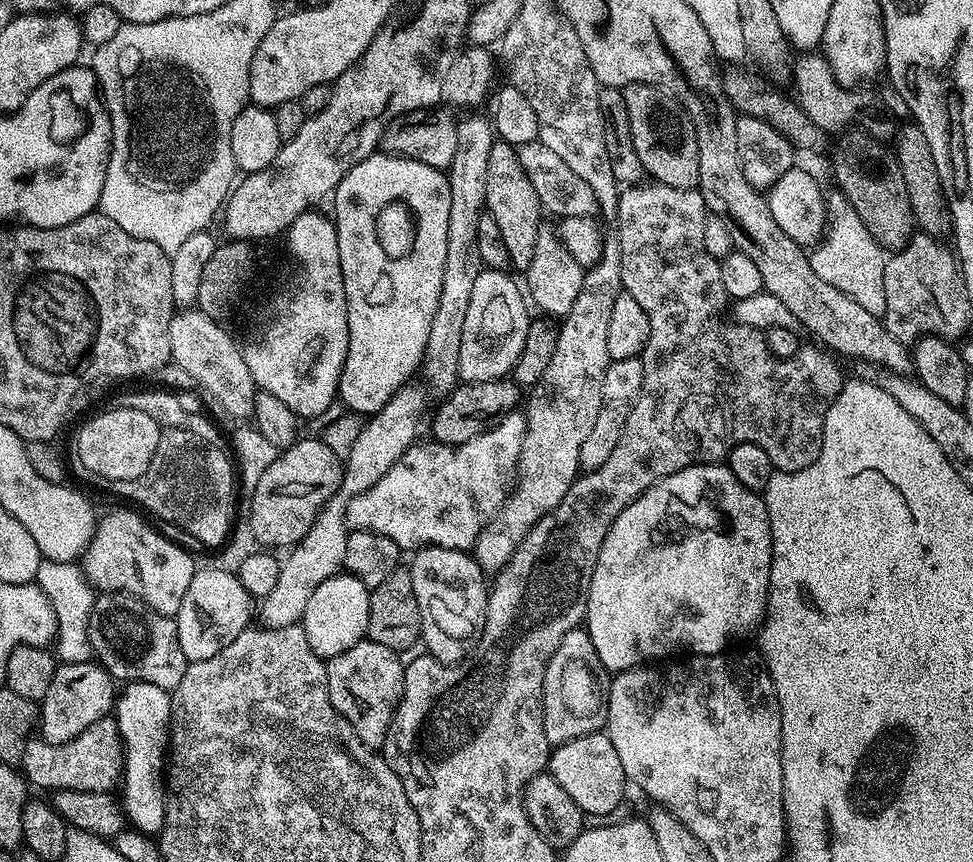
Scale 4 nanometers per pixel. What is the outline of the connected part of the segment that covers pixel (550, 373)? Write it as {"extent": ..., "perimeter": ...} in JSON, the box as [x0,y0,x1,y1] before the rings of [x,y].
{"extent":[474,230,624,574],"perimeter":[[[615,230],[605,231],[603,242],[602,252],[596,259],[596,263],[585,271],[582,290],[578,290],[578,298],[574,301],[574,306],[570,306],[570,310],[559,321],[560,333],[558,331],[555,333],[550,362],[540,381],[535,388],[531,389],[532,398],[528,402],[528,408],[526,407],[528,430],[524,435],[524,445],[520,455],[518,481],[504,508],[476,543],[474,555],[485,573],[495,574],[504,567],[516,547],[522,542],[522,538],[526,538],[528,531],[546,514],[550,514],[554,506],[562,502],[562,498],[566,498],[566,490],[570,490],[577,476],[581,475],[582,442],[586,442],[590,429],[594,427],[594,421],[598,418],[598,410],[602,410],[602,382],[606,382],[606,370],[610,363],[606,350],[610,310],[624,287],[620,233]]]}

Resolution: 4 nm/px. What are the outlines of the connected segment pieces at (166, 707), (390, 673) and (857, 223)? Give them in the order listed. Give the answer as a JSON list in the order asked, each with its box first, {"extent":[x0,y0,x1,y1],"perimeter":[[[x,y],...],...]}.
[{"extent":[114,682,172,833],"perimeter":[[[128,682],[119,689],[114,705],[116,729],[120,732],[122,745],[122,788],[124,800],[122,811],[127,823],[138,832],[159,833],[164,826],[164,797],[166,795],[166,753],[170,748],[170,725],[172,723],[172,698],[169,689],[150,686],[146,682]]]},{"extent":[327,638,404,750],"perimeter":[[[367,638],[327,661],[328,689],[334,710],[350,722],[354,734],[373,750],[383,749],[390,722],[404,693],[404,665],[398,653]]]},{"extent":[808,190,886,317],"perimeter":[[[839,190],[823,193],[826,227],[818,243],[808,252],[810,266],[814,266],[814,274],[834,286],[834,290],[842,290],[846,298],[854,298],[858,306],[866,306],[870,314],[883,317],[886,310],[886,282],[884,266],[886,263],[885,249],[862,226],[862,218],[854,206]]]}]

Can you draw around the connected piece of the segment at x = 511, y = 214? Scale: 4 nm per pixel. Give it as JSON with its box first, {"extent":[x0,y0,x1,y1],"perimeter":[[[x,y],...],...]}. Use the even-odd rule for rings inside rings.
{"extent":[484,142,542,269],"perimeter":[[[498,142],[490,150],[484,207],[494,218],[498,231],[502,234],[509,265],[513,269],[528,269],[534,259],[534,242],[538,242],[538,234],[542,231],[542,209],[538,202],[538,194],[534,194],[534,186],[530,186],[530,180],[526,178],[526,172],[518,162],[513,145]]]}

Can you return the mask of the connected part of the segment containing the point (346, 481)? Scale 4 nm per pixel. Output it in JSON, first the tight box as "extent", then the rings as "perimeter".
{"extent":[258,382,429,628],"perimeter":[[[409,382],[403,388],[399,388],[382,410],[371,413],[367,417],[363,430],[350,446],[350,454],[343,457],[344,473],[338,490],[326,502],[326,506],[316,515],[316,521],[306,530],[306,534],[298,543],[293,544],[288,556],[283,557],[278,570],[278,582],[274,590],[266,594],[259,601],[258,616],[261,616],[263,625],[268,628],[281,628],[291,624],[300,624],[306,614],[306,606],[310,603],[310,597],[314,590],[322,586],[332,576],[337,575],[344,567],[346,558],[346,538],[349,534],[346,522],[346,506],[350,506],[350,498],[370,490],[411,444],[417,443],[416,431],[420,428],[420,419],[429,411],[428,396],[416,385]]]}

